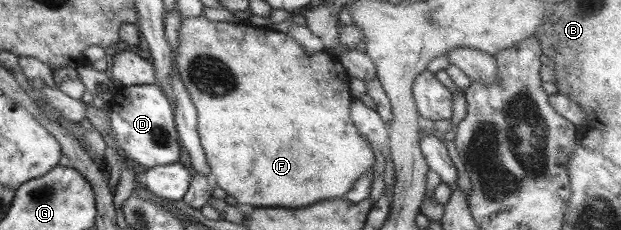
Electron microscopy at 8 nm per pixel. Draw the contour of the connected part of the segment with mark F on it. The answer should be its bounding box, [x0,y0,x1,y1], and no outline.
[175,17,374,209]

